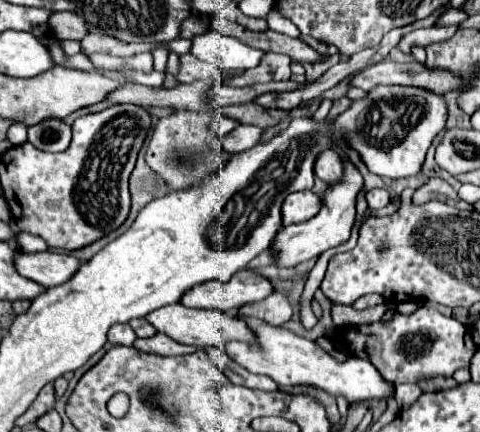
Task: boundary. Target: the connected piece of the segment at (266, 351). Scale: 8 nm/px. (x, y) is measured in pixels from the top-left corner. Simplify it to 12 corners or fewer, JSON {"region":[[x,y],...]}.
{"region":[[244,318],[258,346],[224,352],[284,386],[358,402],[394,398],[366,358],[340,362],[316,342]]}

